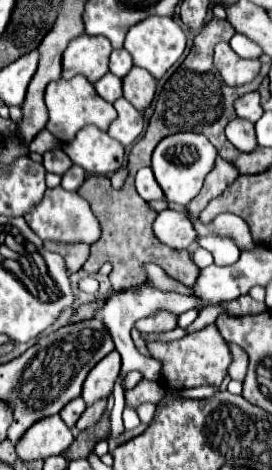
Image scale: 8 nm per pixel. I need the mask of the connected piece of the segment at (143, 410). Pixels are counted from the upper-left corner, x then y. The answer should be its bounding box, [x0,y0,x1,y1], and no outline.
[136,403,156,424]

